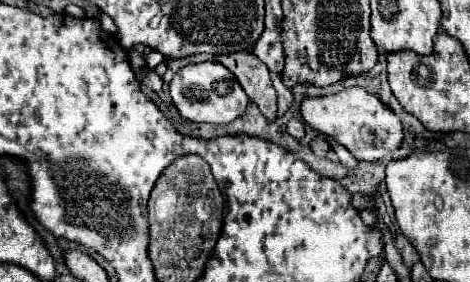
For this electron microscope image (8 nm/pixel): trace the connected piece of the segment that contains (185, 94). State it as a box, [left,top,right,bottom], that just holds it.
[170,61,248,125]

